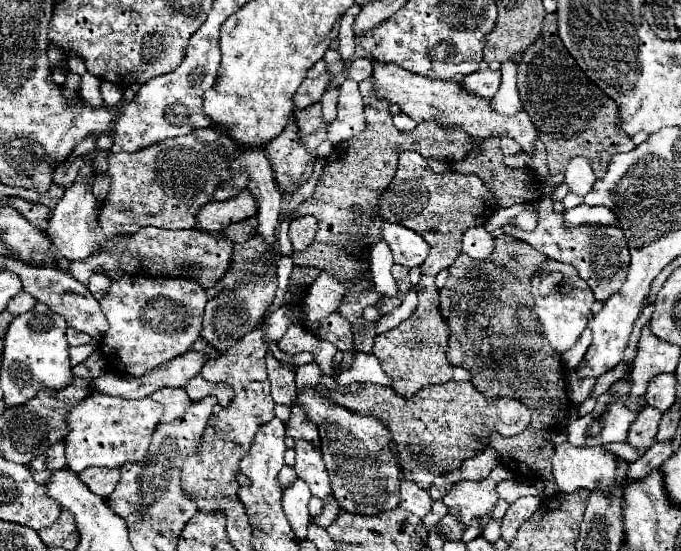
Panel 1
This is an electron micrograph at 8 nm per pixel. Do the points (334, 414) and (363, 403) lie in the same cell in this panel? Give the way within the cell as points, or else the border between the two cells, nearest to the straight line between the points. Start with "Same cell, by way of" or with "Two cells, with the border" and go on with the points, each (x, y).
Two cells, with the border (314, 389), (320, 395), (331, 399), (341, 406), (345, 406), (351, 412), (371, 415), (379, 420), (384, 420), (391, 432)

